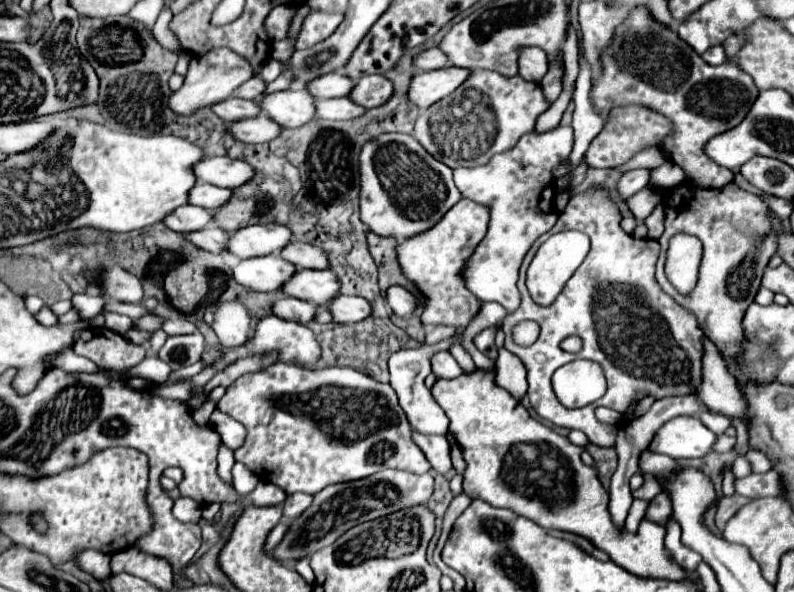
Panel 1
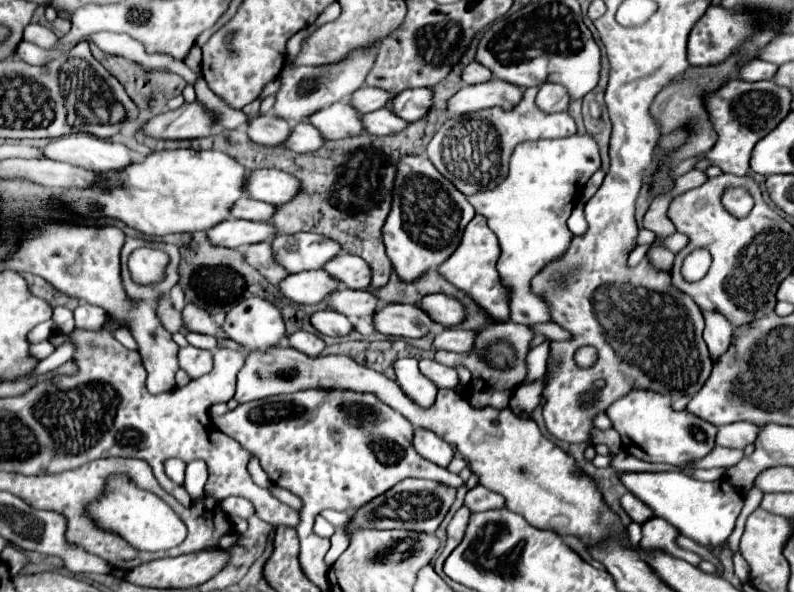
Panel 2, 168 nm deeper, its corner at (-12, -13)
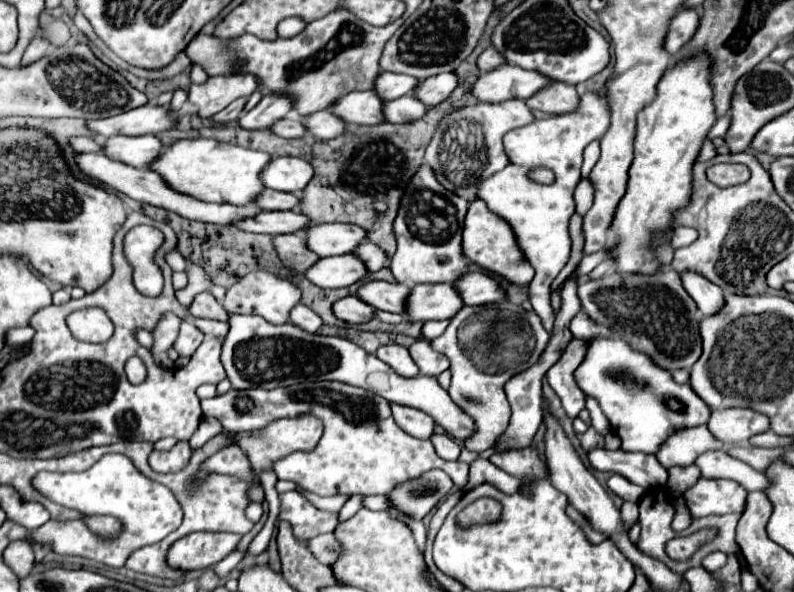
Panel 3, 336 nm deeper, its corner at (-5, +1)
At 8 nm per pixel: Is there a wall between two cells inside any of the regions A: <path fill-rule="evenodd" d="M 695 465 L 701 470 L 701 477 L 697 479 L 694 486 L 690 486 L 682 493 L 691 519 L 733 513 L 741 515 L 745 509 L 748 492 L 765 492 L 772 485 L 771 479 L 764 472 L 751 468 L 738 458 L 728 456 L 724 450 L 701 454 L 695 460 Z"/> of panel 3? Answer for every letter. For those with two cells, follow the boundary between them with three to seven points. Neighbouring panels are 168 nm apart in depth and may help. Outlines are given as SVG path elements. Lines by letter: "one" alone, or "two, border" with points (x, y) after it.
A: two, border (701, 477), (733, 479), (747, 493)

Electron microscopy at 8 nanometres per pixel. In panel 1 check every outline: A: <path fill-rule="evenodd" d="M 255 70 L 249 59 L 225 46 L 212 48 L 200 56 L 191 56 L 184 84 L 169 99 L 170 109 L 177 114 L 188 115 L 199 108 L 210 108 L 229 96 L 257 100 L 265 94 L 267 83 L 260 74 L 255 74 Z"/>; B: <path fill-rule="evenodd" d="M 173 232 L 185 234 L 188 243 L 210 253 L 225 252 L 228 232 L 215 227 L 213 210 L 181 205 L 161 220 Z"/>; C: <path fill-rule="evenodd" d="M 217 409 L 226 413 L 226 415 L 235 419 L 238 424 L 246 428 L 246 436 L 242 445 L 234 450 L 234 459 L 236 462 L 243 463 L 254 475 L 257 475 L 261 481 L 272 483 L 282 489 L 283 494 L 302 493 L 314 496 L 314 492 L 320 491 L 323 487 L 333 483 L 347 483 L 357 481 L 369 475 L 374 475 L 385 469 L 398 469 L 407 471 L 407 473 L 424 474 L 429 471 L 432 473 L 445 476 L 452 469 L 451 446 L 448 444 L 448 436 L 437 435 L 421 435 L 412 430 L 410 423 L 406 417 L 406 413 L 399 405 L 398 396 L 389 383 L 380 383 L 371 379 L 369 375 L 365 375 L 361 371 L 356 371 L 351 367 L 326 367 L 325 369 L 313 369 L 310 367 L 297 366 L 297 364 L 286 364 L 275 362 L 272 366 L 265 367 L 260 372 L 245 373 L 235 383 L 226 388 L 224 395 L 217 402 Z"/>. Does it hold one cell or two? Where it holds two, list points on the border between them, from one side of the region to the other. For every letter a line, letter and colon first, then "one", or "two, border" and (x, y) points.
A: two, border (255, 74), (252, 78), (247, 79), (238, 86), (231, 95)
B: two, border (213, 225), (210, 224), (184, 233)
C: two, border (413, 431), (411, 438), (423, 453), (431, 470)

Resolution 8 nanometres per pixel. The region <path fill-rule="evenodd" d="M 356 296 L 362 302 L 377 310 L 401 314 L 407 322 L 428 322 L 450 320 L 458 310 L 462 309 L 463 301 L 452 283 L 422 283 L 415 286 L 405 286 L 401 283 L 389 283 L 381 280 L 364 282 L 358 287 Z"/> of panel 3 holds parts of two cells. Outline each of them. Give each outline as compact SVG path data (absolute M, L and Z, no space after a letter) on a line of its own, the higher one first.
M381 280L364 282L356 291L357 298L369 303L374 310L385 310L401 315L404 313L408 294L410 294L410 286Z
M422 283L410 287L402 316L413 323L450 320L463 305L452 283Z

